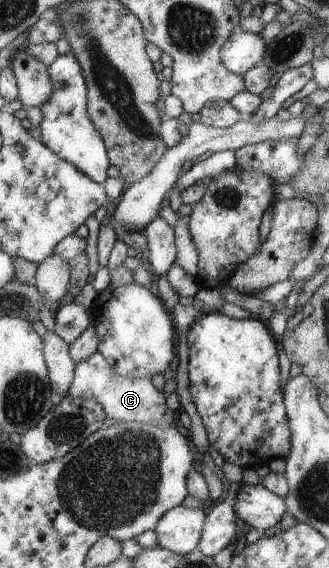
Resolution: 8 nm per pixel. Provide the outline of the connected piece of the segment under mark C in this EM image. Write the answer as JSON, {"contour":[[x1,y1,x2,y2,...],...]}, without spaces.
{"contour":[[95,351,88,359,75,363,72,382,65,395,81,399,93,399,104,409,105,416,116,422,137,421,141,424,173,424,171,414,165,414,165,400,153,388,149,379,130,379,115,374,107,361]]}

